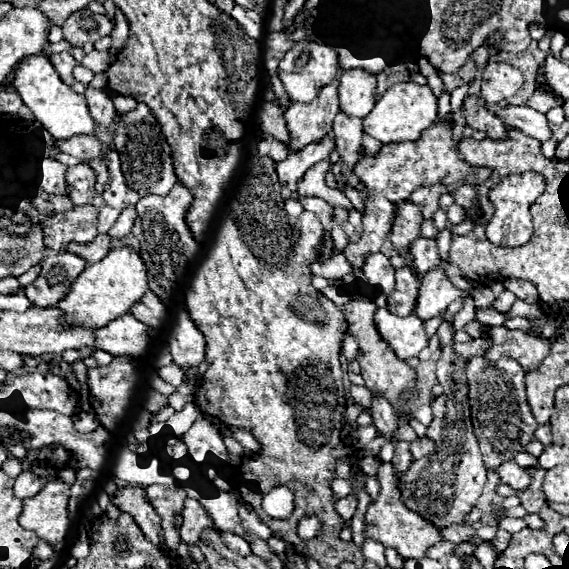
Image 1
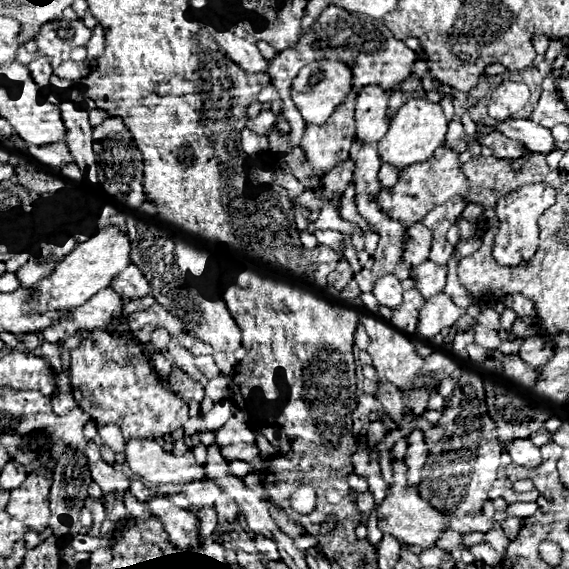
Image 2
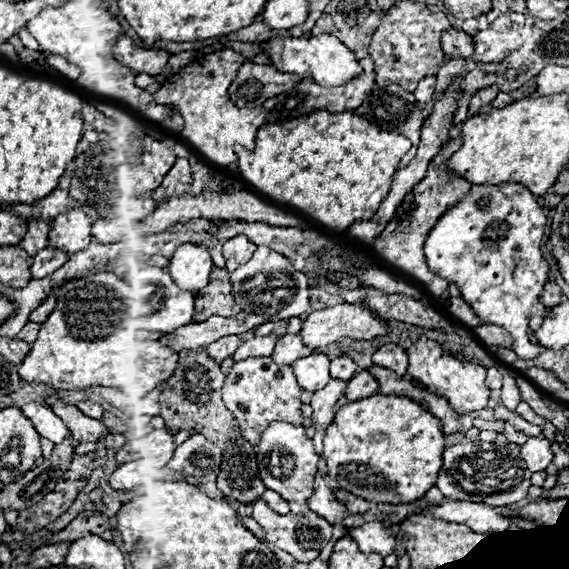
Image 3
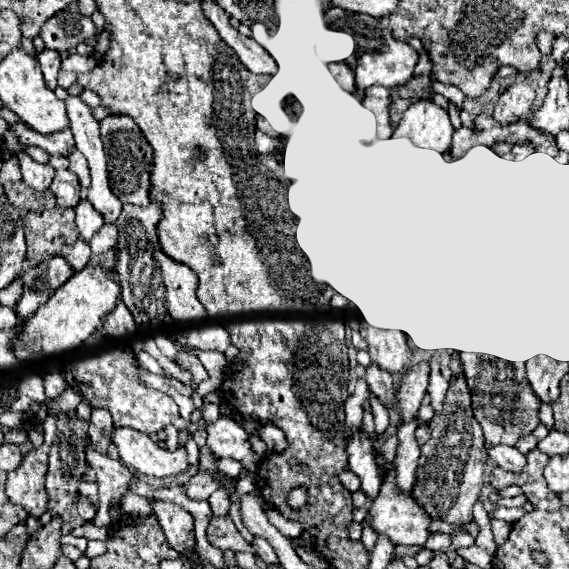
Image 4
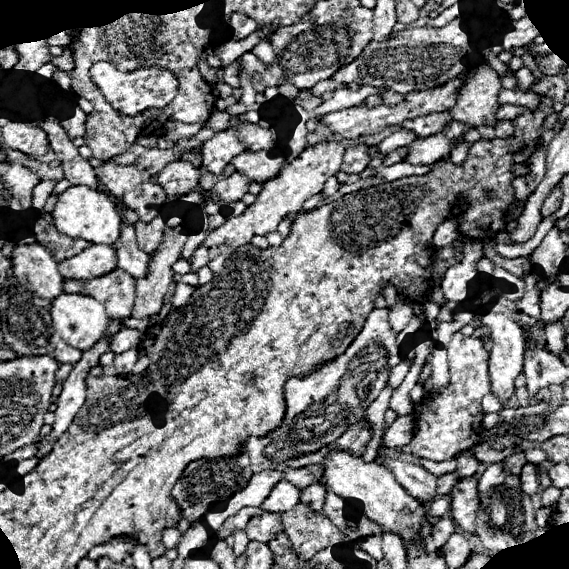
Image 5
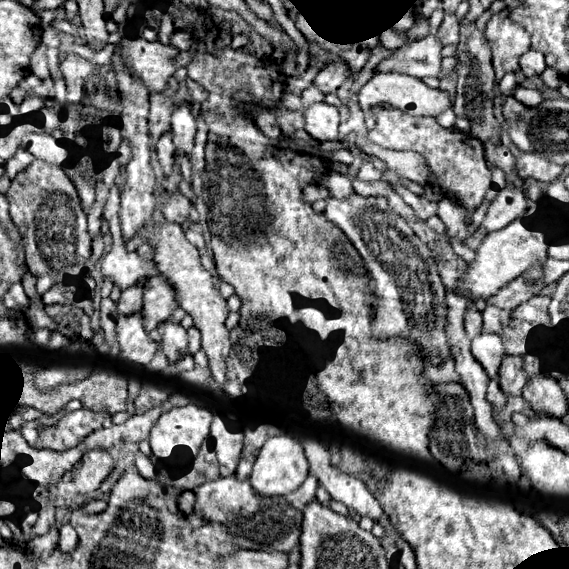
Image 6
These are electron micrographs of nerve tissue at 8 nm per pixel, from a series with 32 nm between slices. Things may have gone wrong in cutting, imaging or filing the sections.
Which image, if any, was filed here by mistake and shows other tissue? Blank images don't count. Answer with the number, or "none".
3

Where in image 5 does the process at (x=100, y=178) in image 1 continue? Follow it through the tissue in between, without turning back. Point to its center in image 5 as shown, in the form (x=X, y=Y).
(x=239, y=521)

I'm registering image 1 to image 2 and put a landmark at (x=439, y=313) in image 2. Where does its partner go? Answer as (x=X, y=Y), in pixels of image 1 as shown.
(x=433, y=294)

